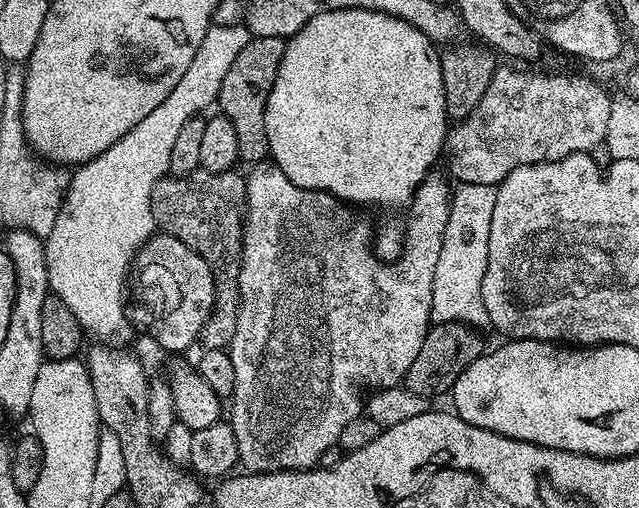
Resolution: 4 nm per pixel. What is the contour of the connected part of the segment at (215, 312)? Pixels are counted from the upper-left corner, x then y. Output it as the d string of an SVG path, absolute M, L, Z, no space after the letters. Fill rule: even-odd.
M198 170L190 176L166 175L153 191L153 218L162 233L179 238L183 246L191 246L213 271L215 302L201 331L202 349L228 349L235 338L235 322L239 318L239 270L241 247L245 233L245 181L237 170L206 172Z

